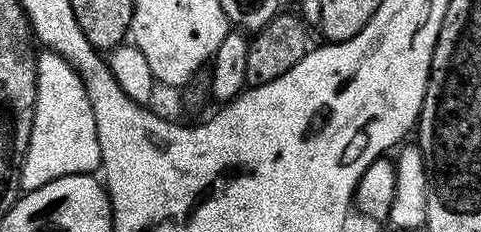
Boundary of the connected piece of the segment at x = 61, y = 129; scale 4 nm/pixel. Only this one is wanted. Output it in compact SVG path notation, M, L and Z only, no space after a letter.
M51 51L41 54L36 62L34 123L28 150L20 162L20 187L24 193L46 187L46 183L66 175L95 174L100 169L96 120L82 79L58 54Z

